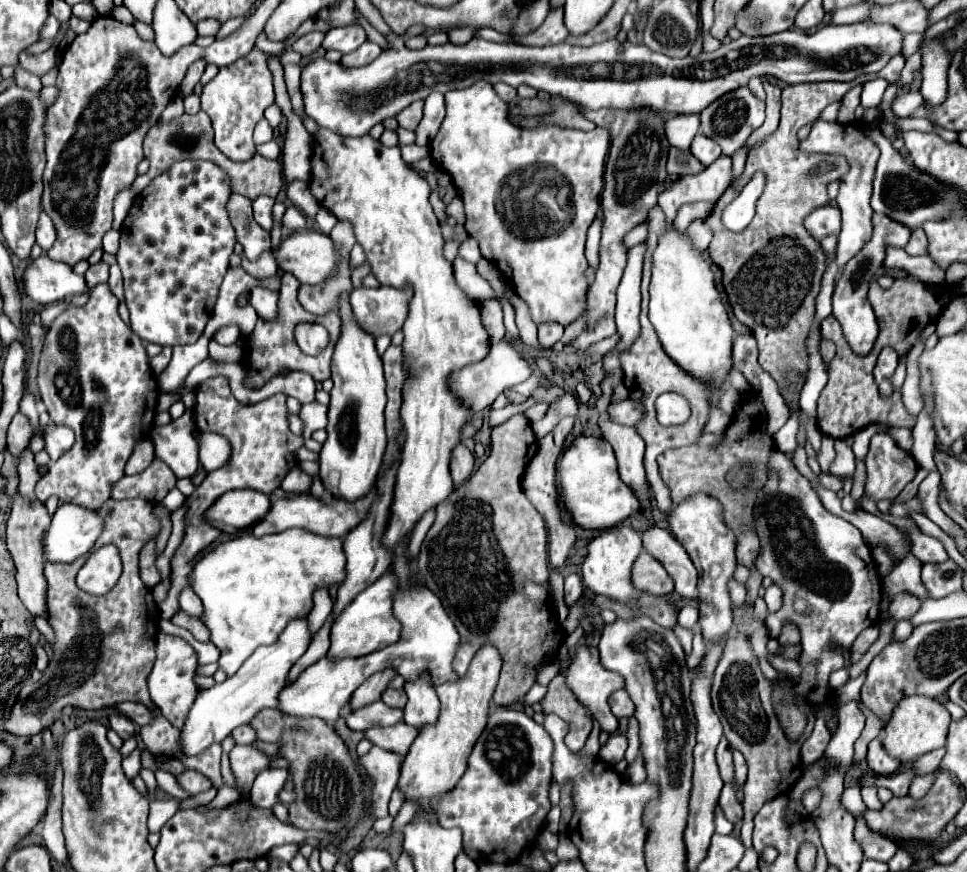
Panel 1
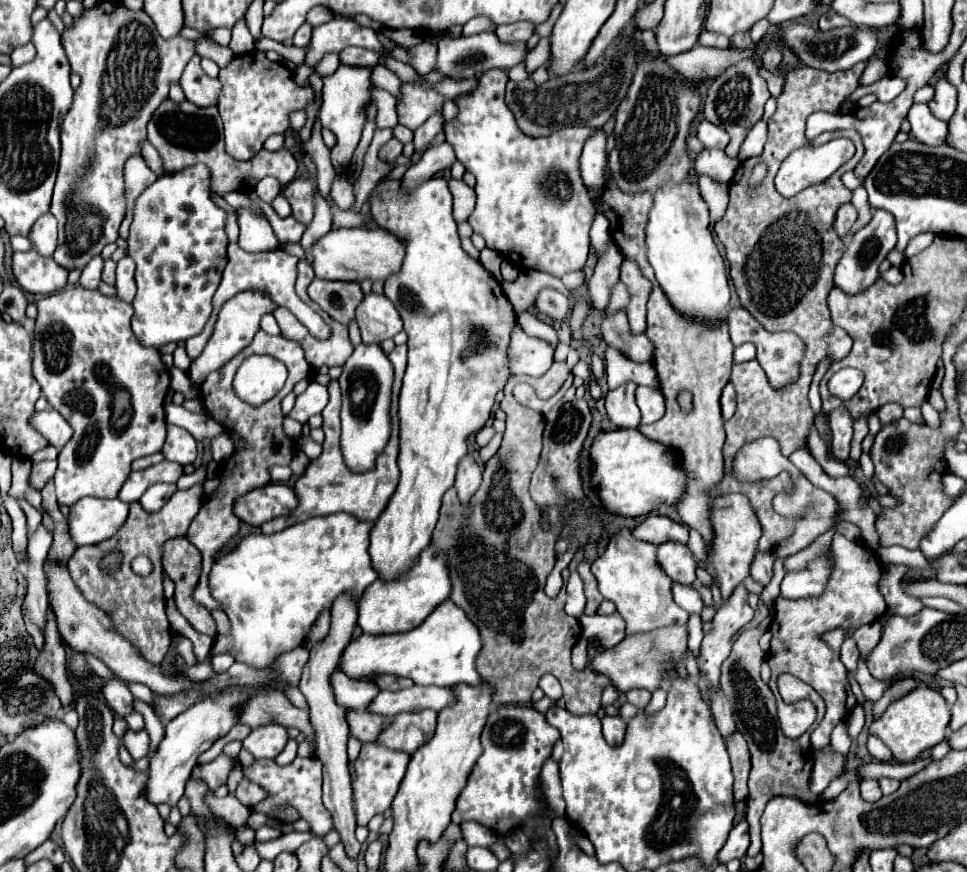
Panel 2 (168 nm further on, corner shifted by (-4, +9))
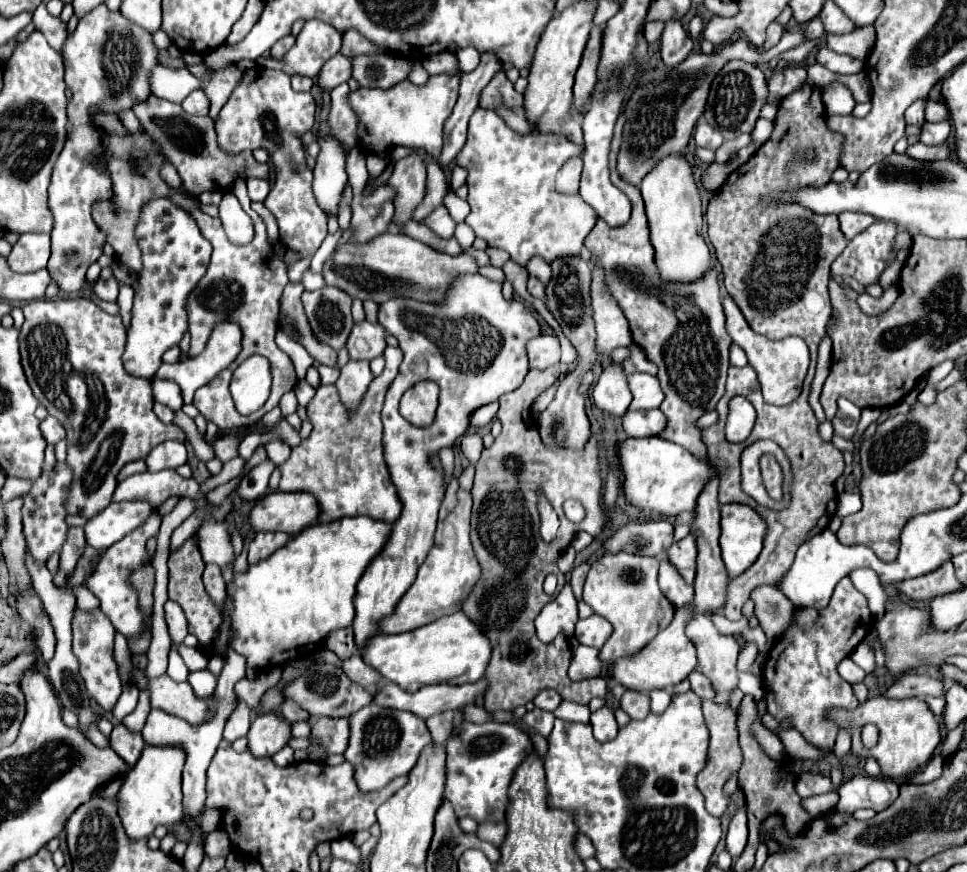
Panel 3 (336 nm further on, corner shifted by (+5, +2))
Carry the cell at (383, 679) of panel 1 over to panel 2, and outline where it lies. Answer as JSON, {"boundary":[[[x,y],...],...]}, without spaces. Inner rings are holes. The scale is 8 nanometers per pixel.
{"boundary":[[[334,672],[330,680],[338,704],[346,706],[348,710],[364,710],[372,702],[372,698],[380,692],[378,684],[368,678],[350,680],[342,672]]]}

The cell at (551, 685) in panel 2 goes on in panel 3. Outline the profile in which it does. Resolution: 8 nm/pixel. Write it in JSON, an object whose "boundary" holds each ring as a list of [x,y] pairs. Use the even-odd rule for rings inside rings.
{"boundary":[[[545,689],[533,699],[533,703],[535,703],[535,707],[539,707],[543,711],[555,711],[559,707],[559,703],[561,703],[561,695],[557,691]]]}

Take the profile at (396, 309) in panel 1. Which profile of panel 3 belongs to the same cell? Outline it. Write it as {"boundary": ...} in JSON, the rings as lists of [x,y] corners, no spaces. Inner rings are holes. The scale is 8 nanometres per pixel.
{"boundary":[[[369,321],[355,323],[347,341],[351,361],[373,361],[375,357],[383,355],[385,347],[385,329],[379,323],[373,325]]]}

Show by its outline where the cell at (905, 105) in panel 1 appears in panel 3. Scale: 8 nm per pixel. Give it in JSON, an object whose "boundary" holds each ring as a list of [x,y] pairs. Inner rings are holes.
{"boundary":[[[929,101],[927,109],[925,109],[925,117],[927,117],[927,121],[949,121],[949,111],[947,111],[945,103]]]}

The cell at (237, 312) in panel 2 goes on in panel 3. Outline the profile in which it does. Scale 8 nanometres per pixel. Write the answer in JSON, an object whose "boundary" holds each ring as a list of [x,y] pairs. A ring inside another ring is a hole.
{"boundary":[[[225,321],[225,323],[219,323],[215,327],[215,335],[211,335],[211,339],[209,339],[209,343],[207,343],[207,347],[205,347],[205,351],[201,355],[187,357],[185,361],[177,361],[177,363],[163,363],[159,367],[159,371],[157,371],[157,377],[171,379],[171,381],[179,383],[179,387],[183,391],[183,401],[191,403],[193,401],[193,393],[199,387],[207,385],[221,369],[225,369],[239,355],[239,351],[241,351],[241,329],[235,323]]]}

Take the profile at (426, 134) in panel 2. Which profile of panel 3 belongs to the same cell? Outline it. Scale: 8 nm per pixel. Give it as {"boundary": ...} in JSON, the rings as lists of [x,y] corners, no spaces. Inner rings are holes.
{"boundary":[[[421,153],[397,161],[387,185],[397,191],[397,199],[393,199],[393,223],[401,229],[407,221],[411,221],[413,211],[423,201],[427,191],[427,169]]]}

